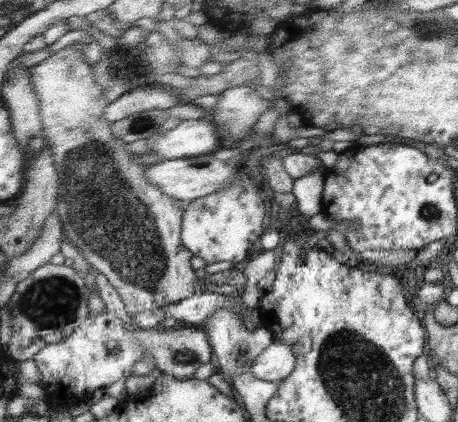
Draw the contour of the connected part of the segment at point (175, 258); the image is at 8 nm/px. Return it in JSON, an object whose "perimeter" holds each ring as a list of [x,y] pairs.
{"perimeter":[[[73,46],[66,47],[52,54],[52,56],[46,58],[44,62],[40,62],[38,66],[30,67],[30,81],[32,81],[34,92],[38,97],[37,104],[41,111],[40,127],[42,129],[42,136],[45,137],[47,147],[51,150],[54,165],[60,176],[62,185],[58,194],[59,203],[55,206],[55,211],[60,217],[64,236],[68,237],[83,252],[83,256],[87,259],[87,262],[92,264],[101,276],[106,276],[109,280],[108,283],[114,286],[121,296],[126,312],[130,314],[130,317],[134,318],[137,314],[143,312],[152,312],[156,314],[156,310],[162,309],[173,302],[188,298],[193,294],[201,293],[203,288],[207,285],[206,280],[202,280],[194,274],[194,270],[192,270],[192,266],[190,266],[190,262],[188,262],[188,260],[192,258],[193,251],[186,247],[181,241],[181,220],[182,217],[184,217],[188,202],[184,202],[178,198],[170,198],[165,192],[160,191],[158,187],[154,186],[154,184],[146,179],[146,170],[148,170],[150,166],[146,167],[138,164],[137,161],[132,161],[136,154],[128,153],[128,151],[124,150],[126,142],[122,142],[117,135],[114,135],[110,122],[103,120],[105,116],[104,110],[106,110],[109,102],[104,99],[105,89],[98,86],[94,81],[93,72],[93,66],[85,63],[81,51],[76,50]]]}

